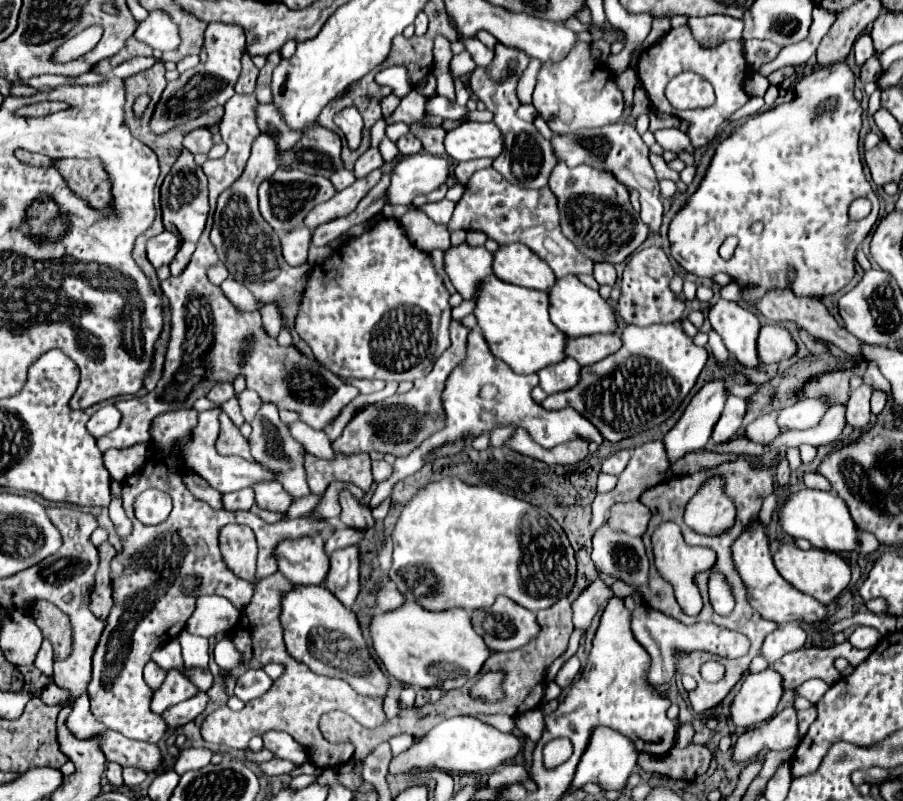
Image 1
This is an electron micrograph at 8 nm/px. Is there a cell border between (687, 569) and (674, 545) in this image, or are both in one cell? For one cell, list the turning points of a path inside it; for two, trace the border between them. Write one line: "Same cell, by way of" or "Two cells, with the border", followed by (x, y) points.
Same cell, by way of (674, 559)

